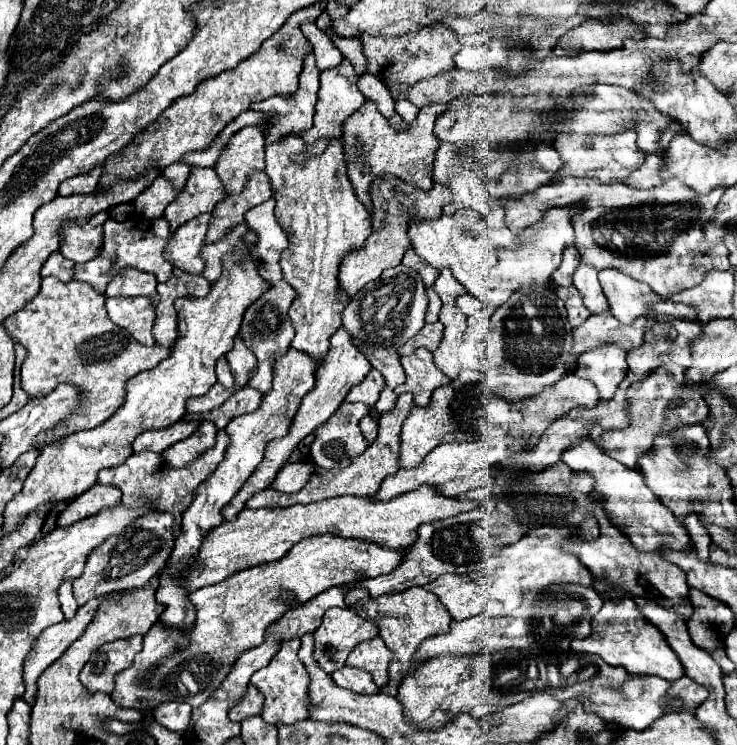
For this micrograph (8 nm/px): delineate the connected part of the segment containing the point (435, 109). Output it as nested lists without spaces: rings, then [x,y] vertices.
[[[366,99],[364,105],[360,107],[360,111],[356,111],[356,115],[350,115],[344,121],[344,135],[346,141],[352,143],[354,137],[362,143],[364,153],[368,153],[368,163],[370,163],[370,175],[362,175],[360,169],[362,165],[358,161],[350,161],[348,163],[348,177],[352,181],[352,187],[356,191],[356,197],[364,203],[370,205],[370,197],[368,197],[368,189],[370,183],[376,177],[382,177],[386,173],[396,175],[398,179],[420,187],[420,189],[430,189],[432,187],[432,171],[434,171],[434,153],[436,153],[436,137],[434,137],[434,119],[438,113],[447,111],[451,108],[450,103],[434,103],[434,105],[426,105],[424,109],[418,111],[416,119],[406,123],[406,129],[398,129],[392,127],[388,123],[388,119],[384,119],[384,115],[380,115],[378,107]]]

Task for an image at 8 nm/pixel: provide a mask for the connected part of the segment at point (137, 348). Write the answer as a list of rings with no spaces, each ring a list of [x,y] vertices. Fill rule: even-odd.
[[[44,277],[40,283],[38,295],[32,301],[28,301],[16,315],[10,315],[4,321],[4,327],[8,329],[12,339],[22,343],[28,351],[28,355],[22,363],[22,369],[20,369],[20,379],[22,379],[22,389],[30,397],[46,395],[58,383],[76,383],[84,393],[82,411],[78,411],[76,415],[70,415],[56,431],[38,435],[38,441],[42,441],[42,443],[50,441],[52,437],[70,435],[80,429],[92,429],[92,427],[104,423],[108,417],[112,417],[122,407],[122,403],[126,399],[128,379],[132,379],[140,371],[154,369],[162,359],[166,359],[170,355],[170,349],[172,349],[172,347],[160,347],[160,345],[144,347],[142,343],[136,343],[136,339],[132,339],[132,335],[128,335],[128,331],[124,331],[122,327],[116,327],[116,323],[112,323],[112,319],[108,319],[106,297],[100,295],[90,283],[82,283],[82,281],[62,283],[60,279],[54,279],[54,277]]]

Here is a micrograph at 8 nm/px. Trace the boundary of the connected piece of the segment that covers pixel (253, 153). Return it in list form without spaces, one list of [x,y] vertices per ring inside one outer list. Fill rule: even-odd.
[[[258,125],[240,129],[216,165],[226,193],[240,193],[252,171],[264,171],[264,137]]]

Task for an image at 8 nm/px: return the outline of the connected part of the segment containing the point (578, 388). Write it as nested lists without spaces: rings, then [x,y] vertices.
[[[574,371],[572,373],[566,373],[558,383],[554,385],[548,385],[544,387],[542,393],[534,395],[534,397],[526,397],[526,399],[520,399],[516,401],[516,409],[520,409],[524,413],[524,425],[520,425],[518,429],[514,429],[514,433],[520,433],[524,435],[524,441],[526,441],[526,447],[534,447],[538,437],[546,431],[546,427],[552,423],[552,419],[556,417],[562,417],[566,415],[570,409],[574,407],[594,407],[598,403],[598,395],[596,395],[596,387],[592,383],[588,383],[586,379],[580,379]]]

